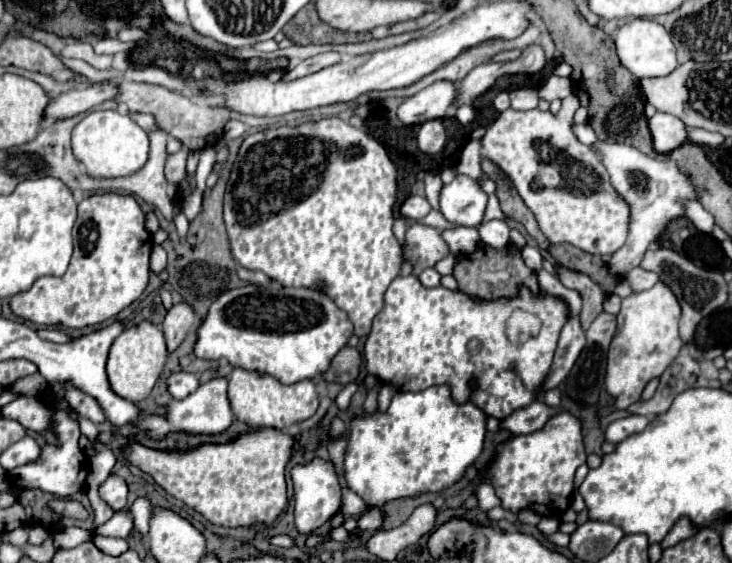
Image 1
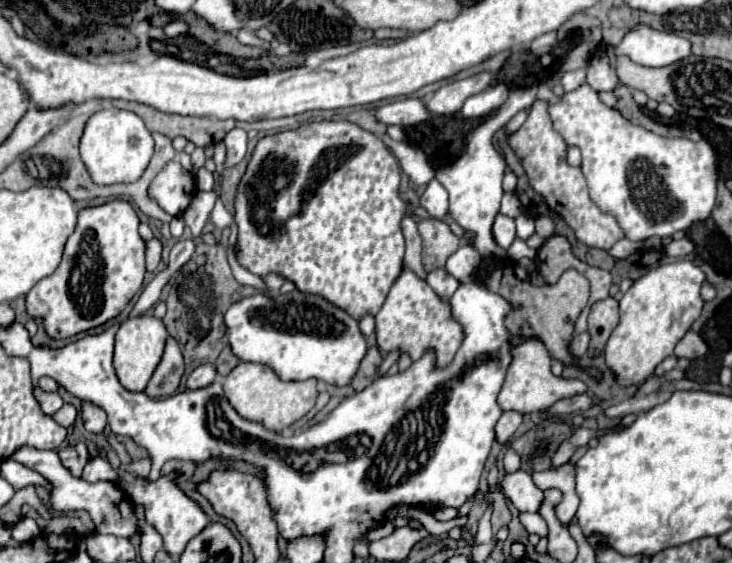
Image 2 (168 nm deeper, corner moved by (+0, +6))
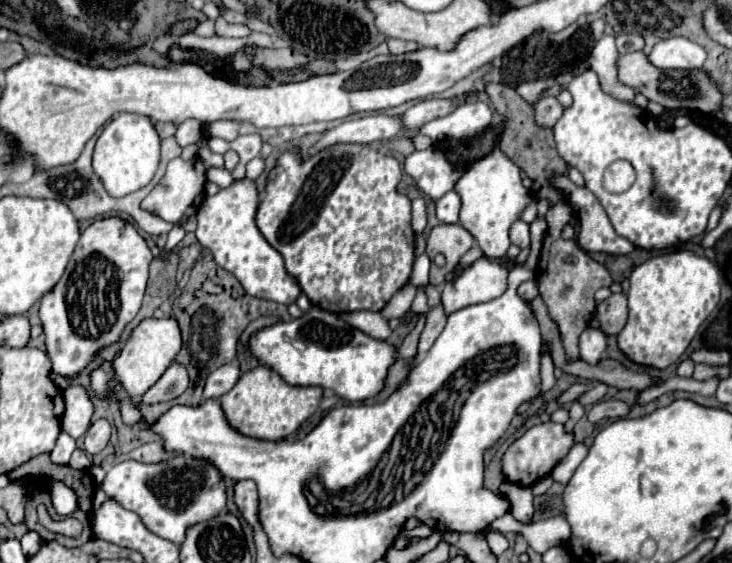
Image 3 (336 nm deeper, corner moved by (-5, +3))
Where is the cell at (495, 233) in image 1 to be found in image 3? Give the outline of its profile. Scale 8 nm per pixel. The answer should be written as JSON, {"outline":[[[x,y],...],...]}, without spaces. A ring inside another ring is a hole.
{"outline":[[[517,220],[509,230],[509,238],[511,238],[511,244],[519,248],[527,248],[529,246],[529,224],[523,220]]]}

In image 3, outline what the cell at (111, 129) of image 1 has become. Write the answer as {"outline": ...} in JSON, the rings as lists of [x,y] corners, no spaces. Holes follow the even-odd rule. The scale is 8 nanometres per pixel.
{"outline":[[[121,112],[101,132],[93,152],[93,170],[111,196],[127,196],[147,186],[159,164],[159,136],[147,116]]]}

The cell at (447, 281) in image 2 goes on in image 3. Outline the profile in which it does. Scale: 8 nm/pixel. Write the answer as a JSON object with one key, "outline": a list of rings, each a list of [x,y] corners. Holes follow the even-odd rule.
{"outline":[[[487,256],[477,258],[459,278],[446,281],[441,288],[441,306],[449,316],[471,304],[501,296],[507,288],[507,268]]]}

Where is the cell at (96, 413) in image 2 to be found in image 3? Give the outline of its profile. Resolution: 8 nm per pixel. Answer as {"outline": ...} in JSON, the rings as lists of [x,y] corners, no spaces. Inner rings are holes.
{"outline":[[[105,418],[93,422],[85,434],[85,452],[99,454],[107,446],[109,436],[111,436],[111,424]]]}

